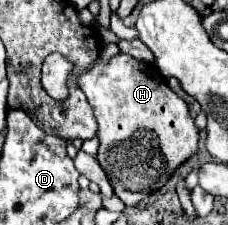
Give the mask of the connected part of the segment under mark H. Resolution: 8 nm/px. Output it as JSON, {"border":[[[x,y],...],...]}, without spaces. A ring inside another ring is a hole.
{"border":[[[128,54],[114,56],[106,66],[98,58],[92,70],[82,74],[78,86],[86,94],[98,122],[96,136],[100,140],[100,146],[98,146],[96,160],[106,172],[114,188],[114,194],[126,206],[138,206],[144,198],[160,190],[170,180],[170,176],[178,170],[178,166],[182,166],[190,156],[198,152],[198,128],[194,124],[194,118],[190,116],[190,106],[168,88],[166,80],[152,64],[138,62]]]}

